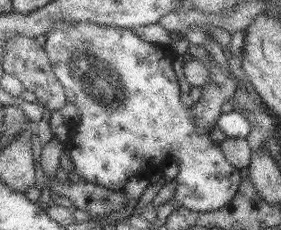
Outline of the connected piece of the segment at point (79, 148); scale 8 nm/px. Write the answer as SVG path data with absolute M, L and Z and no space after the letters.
M59 22L53 26L53 30L49 30L46 34L47 42L44 45L46 53L49 55L50 63L55 73L55 76L59 79L59 82L63 85L66 92L66 102L69 104L74 104L77 107L77 114L79 114L79 120L74 124L75 127L72 128L72 133L70 134L69 142L71 146L66 146L66 151L68 152L71 162L75 165L74 172L83 178L83 182L93 183L108 190L113 191L123 191L125 183L128 182L129 178L139 175L148 175L151 170L149 165L151 162L156 162L157 167L161 165L162 167L171 160L177 160L179 163L179 174L175 177L175 191L173 193L172 199L174 204L179 204L188 208L190 211L195 212L209 212L212 210L217 210L222 206L225 206L240 189L240 182L242 181L240 170L234 168L223 154L220 145L213 143L209 137L209 133L202 133L198 131L195 126L195 113L192 109L185 108L179 94L179 81L173 71L172 62L174 61L175 54L171 48L160 48L155 46L155 43L145 42L141 40L139 36L131 29L117 29L109 26L97 26L97 24L67 24L67 22Z

